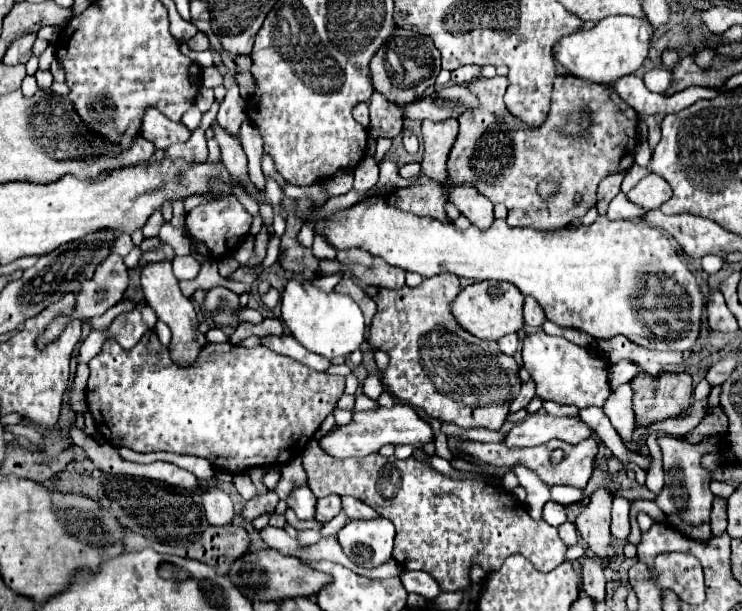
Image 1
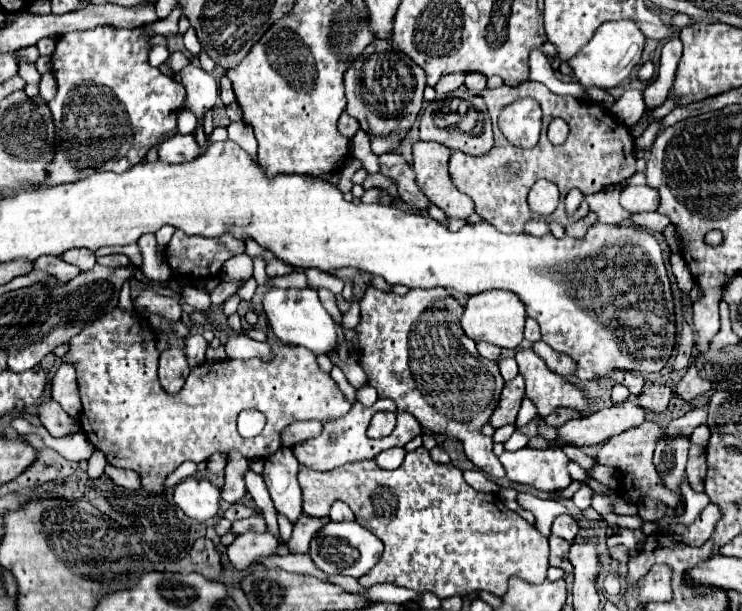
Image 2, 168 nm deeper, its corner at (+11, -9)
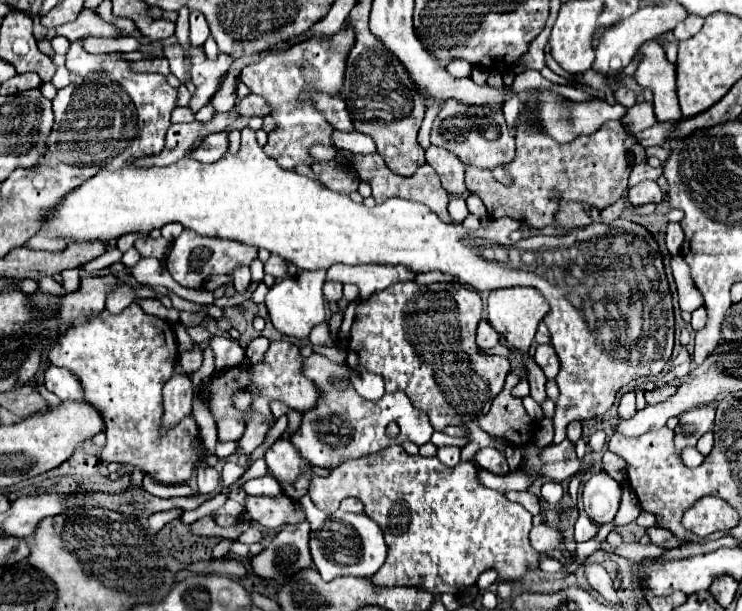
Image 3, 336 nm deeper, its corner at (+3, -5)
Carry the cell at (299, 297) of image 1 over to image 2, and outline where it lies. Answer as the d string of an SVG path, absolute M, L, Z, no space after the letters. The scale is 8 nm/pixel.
M271 288L265 298L263 298L263 308L265 314L269 318L269 326L273 330L273 334L287 346L303 346L309 348L315 356L319 354L329 354L331 350L337 348L339 340L337 340L337 326L333 322L333 318L329 316L329 312L323 308L323 304L317 298L315 290L309 288L289 288L289 290L281 290L281 288Z

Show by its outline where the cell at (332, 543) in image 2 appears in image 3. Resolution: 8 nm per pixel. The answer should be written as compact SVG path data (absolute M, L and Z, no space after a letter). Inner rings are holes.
M303 496L301 506L307 514L307 520L311 524L311 538L309 538L309 548L313 562L323 576L323 580L333 580L337 576L361 576L361 578L371 578L385 562L387 556L387 546L383 540L383 532L375 520L371 520L367 514L347 514L347 512L333 512L325 514L321 512L309 496ZM321 538L331 540L329 556L321 552Z

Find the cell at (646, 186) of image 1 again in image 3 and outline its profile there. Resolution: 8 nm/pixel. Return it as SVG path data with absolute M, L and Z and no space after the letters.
M645 180L645 182L629 188L627 190L627 198L629 198L631 206L643 206L643 204L649 204L649 202L659 204L663 200L663 192L657 186L657 182Z

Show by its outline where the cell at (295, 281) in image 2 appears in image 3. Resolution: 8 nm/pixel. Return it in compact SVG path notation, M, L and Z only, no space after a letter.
M335 264L327 270L327 280L337 280L337 282L351 282L359 286L360 300L367 300L375 290L385 290L387 286L395 282L409 282L415 280L417 272L409 272L409 268L393 268L389 264L363 264L363 266L345 266L345 264Z

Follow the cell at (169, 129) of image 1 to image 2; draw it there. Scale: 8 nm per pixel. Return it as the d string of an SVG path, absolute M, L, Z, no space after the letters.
M175 134L167 140L163 140L161 144L155 144L155 150L159 154L159 160L169 162L169 164L179 164L179 162L189 162L195 156L201 154L199 146L195 144L193 134Z

